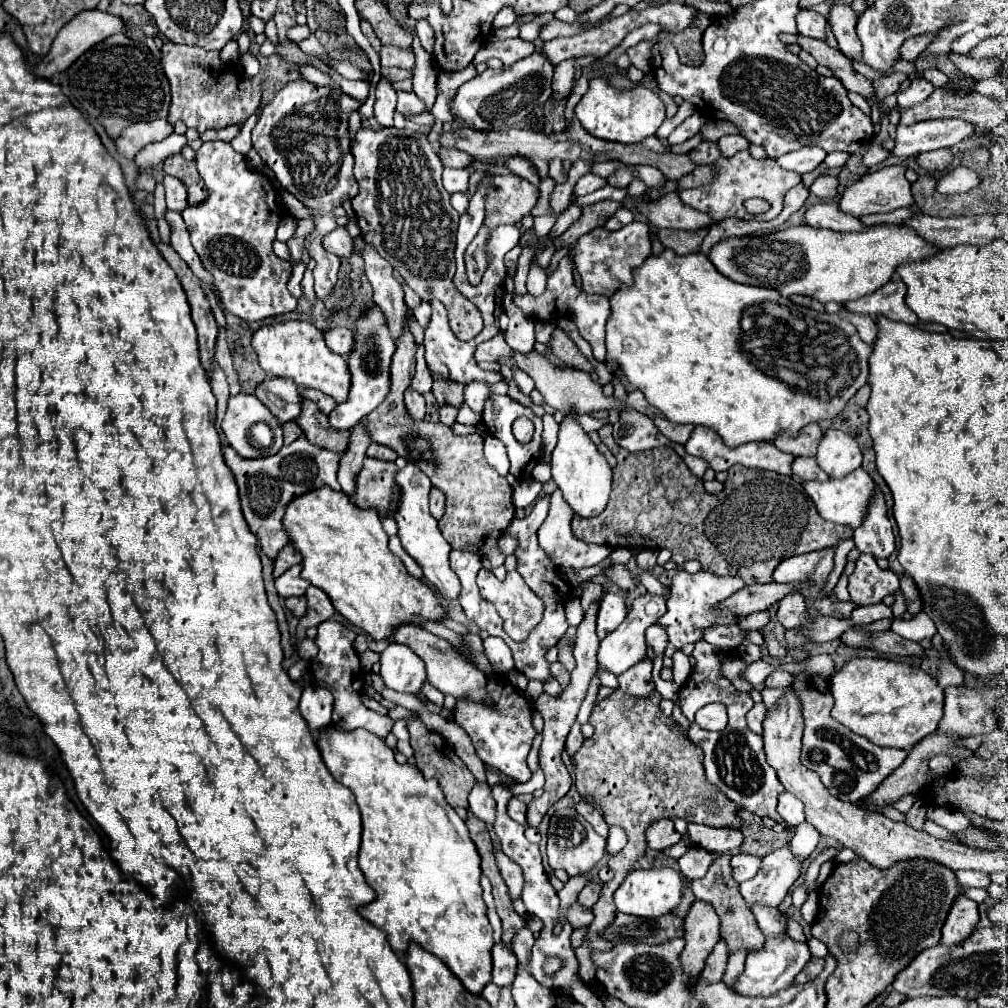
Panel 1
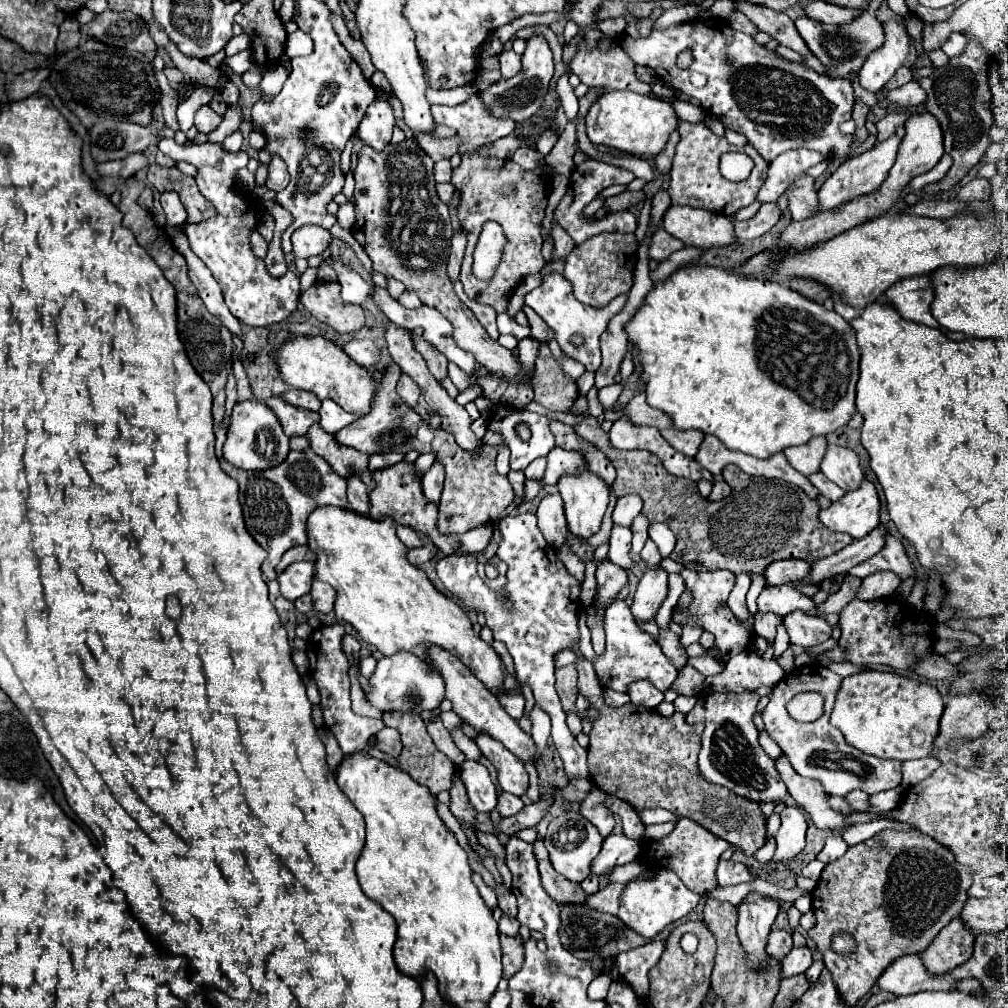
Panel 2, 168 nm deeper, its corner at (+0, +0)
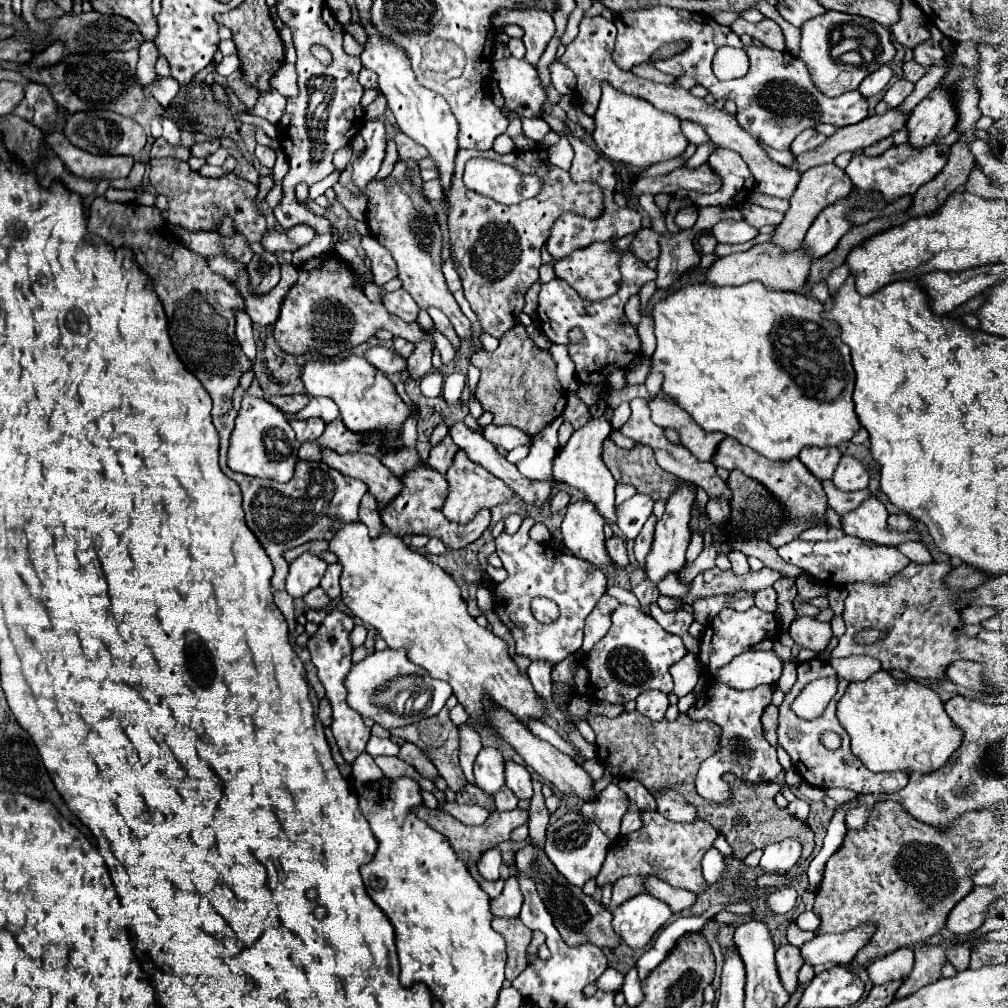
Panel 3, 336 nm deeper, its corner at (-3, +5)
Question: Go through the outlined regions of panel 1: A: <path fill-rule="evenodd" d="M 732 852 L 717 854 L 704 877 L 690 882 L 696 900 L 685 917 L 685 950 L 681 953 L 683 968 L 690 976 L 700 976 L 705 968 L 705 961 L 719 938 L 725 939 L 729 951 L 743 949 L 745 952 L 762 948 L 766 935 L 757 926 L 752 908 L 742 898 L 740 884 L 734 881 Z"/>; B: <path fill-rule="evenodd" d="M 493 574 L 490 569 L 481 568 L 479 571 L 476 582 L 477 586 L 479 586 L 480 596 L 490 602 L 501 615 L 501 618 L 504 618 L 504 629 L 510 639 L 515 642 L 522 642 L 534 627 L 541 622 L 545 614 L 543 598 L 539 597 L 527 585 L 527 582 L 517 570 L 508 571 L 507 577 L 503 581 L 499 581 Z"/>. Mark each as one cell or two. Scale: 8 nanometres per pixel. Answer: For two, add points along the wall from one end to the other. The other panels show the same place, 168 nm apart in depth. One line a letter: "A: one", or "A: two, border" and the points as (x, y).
A: two, border (696, 900), (705, 900), (713, 908), (719, 920), (720, 937)
B: one

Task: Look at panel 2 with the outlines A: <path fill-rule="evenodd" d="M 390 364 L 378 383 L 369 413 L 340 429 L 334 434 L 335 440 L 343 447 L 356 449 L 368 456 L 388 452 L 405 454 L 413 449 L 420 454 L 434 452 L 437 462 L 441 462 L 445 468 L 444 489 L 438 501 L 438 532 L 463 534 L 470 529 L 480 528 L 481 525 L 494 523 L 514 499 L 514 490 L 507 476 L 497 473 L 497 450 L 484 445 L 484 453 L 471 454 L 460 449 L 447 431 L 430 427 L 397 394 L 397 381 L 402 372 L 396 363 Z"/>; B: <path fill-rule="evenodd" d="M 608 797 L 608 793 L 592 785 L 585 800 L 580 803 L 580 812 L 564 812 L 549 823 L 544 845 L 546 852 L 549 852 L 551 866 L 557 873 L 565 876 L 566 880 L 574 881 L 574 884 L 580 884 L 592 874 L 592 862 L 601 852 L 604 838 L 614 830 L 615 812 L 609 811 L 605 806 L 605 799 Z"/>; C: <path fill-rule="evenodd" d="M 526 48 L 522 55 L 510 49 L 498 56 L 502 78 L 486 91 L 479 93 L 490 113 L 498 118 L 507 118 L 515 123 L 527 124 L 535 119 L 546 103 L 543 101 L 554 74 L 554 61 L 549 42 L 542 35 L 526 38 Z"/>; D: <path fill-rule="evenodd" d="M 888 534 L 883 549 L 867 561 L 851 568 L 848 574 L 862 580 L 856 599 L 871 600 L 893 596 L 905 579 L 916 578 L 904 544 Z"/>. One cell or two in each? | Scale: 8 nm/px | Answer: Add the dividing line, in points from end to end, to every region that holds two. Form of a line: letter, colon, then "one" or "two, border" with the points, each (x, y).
A: one
B: two, border (580, 811), (592, 824), (603, 838)
C: two, border (522, 55), (520, 70), (509, 78), (502, 78)
D: two, border (861, 579), (873, 572), (890, 570), (901, 581)

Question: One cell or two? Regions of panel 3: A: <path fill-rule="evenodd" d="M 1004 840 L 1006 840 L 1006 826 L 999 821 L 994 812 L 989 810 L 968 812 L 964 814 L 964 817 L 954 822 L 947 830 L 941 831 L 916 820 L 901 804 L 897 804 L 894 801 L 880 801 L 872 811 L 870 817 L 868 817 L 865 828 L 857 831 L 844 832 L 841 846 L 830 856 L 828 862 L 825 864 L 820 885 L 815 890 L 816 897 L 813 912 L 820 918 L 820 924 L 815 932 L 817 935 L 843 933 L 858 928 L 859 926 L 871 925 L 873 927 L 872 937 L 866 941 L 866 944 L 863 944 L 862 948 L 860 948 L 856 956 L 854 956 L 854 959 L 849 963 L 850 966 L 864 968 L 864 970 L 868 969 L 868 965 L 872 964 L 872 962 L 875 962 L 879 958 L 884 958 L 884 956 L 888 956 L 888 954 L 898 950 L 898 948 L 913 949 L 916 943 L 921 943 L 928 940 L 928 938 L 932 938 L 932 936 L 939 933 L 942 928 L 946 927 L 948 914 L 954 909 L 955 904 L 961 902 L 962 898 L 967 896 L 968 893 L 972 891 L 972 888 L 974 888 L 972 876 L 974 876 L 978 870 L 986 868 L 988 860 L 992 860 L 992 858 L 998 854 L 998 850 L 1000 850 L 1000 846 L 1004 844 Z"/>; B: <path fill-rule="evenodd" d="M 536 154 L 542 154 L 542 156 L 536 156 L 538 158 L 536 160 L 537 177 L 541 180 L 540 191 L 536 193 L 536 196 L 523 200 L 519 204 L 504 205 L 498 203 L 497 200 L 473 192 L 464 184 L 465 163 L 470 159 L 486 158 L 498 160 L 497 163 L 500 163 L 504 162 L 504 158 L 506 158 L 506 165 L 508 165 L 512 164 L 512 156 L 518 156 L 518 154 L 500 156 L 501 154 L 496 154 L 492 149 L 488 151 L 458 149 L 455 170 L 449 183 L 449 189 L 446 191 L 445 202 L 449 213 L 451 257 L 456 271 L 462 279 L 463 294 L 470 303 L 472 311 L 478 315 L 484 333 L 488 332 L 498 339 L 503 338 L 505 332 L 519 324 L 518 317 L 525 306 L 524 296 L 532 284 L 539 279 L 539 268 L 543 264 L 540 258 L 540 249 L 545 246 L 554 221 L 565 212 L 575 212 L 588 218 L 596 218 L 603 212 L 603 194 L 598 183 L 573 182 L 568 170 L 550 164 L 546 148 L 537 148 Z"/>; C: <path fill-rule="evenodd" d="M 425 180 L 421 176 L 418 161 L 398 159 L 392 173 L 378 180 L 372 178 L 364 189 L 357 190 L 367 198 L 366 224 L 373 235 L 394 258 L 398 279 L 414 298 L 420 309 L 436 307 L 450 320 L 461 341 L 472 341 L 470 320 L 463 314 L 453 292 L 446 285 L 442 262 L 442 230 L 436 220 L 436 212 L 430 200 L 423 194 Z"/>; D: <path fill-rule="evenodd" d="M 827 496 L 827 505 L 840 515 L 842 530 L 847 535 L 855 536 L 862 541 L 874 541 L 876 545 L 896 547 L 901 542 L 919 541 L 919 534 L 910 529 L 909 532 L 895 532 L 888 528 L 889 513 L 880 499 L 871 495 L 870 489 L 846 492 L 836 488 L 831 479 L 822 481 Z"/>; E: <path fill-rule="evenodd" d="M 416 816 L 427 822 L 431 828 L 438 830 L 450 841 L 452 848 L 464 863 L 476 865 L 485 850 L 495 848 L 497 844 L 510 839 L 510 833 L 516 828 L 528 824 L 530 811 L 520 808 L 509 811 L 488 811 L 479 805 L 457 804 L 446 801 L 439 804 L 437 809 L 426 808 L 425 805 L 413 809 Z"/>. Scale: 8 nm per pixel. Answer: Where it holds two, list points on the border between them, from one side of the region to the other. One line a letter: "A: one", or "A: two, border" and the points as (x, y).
A: one
B: one
C: one
D: two, border (870, 495), (856, 507), (840, 515)
E: two, border (437, 809), (441, 808), (462, 823), (472, 826), (481, 824), (491, 812)

